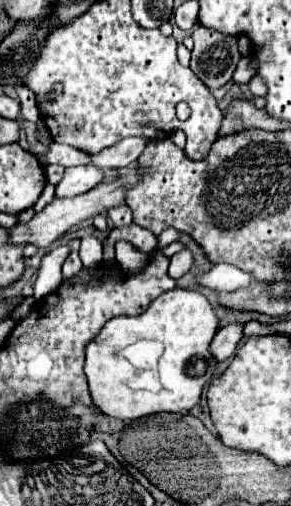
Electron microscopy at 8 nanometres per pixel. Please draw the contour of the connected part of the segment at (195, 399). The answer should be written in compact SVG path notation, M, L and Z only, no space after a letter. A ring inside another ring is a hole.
M175 287L161 293L141 315L117 317L105 323L99 337L87 345L85 375L89 379L89 389L95 405L109 417L123 421L133 421L145 415L169 411L169 413L189 413L199 401L203 387L217 377L217 359L209 351L209 343L219 329L219 317L205 295L197 289ZM203 359L205 365L197 365Z

